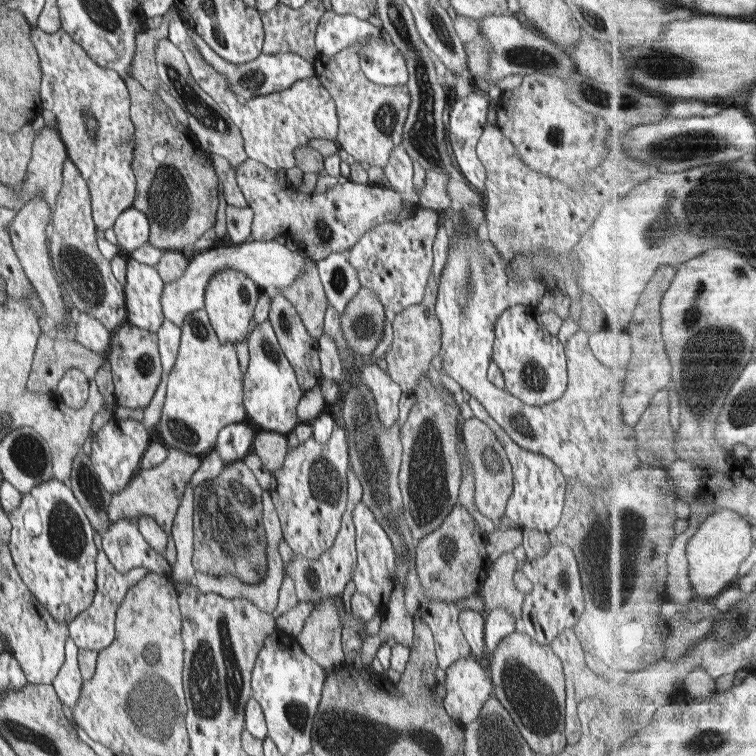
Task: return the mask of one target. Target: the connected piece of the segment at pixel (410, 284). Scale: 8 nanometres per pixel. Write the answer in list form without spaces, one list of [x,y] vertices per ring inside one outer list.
[[[419,208],[408,219],[377,224],[348,252],[349,262],[358,271],[361,286],[376,294],[390,315],[422,303],[432,270],[432,246],[440,220],[441,212]]]

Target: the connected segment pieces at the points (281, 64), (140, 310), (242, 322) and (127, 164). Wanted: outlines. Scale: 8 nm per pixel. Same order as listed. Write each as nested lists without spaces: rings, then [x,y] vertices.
[[[191,31],[191,39],[196,43],[200,54],[209,62],[215,71],[227,82],[227,87],[242,100],[265,96],[274,92],[282,92],[292,86],[294,82],[315,75],[315,63],[302,58],[293,52],[279,52],[276,54],[260,53],[252,62],[232,64],[218,56],[205,42],[204,39]]]
[[[137,260],[127,261],[126,298],[127,322],[136,328],[157,332],[165,318],[162,313],[162,291],[165,283],[157,268]]]
[[[236,269],[216,271],[210,277],[205,286],[204,310],[220,344],[246,341],[260,292],[261,288],[246,273]]]
[[[34,26],[31,29],[31,41],[37,50],[43,73],[41,90],[38,92],[38,107],[50,110],[56,116],[54,122],[64,141],[67,156],[77,166],[88,185],[93,221],[97,230],[113,228],[118,215],[133,206],[136,196],[137,184],[131,165],[134,158],[135,126],[131,122],[129,90],[115,70],[96,64],[64,29],[60,28],[48,34]]]

